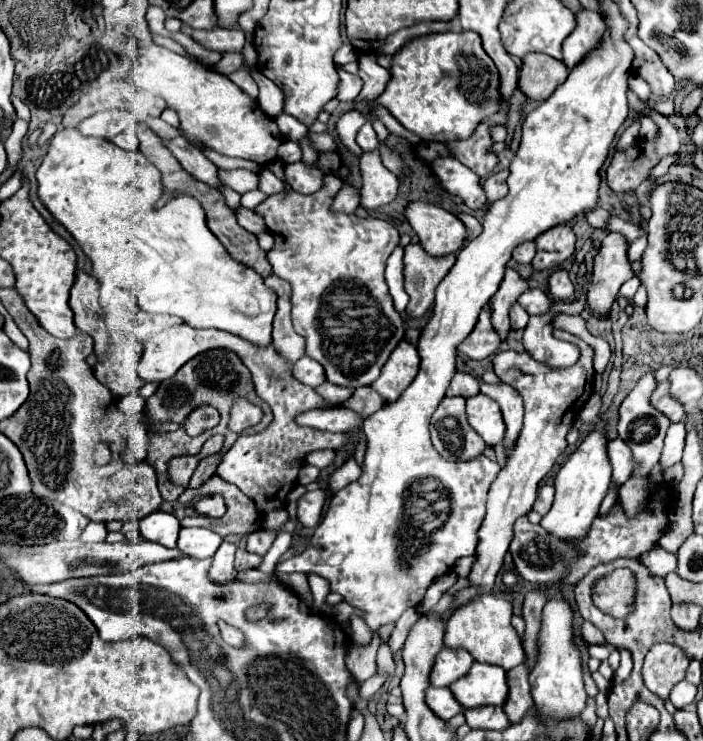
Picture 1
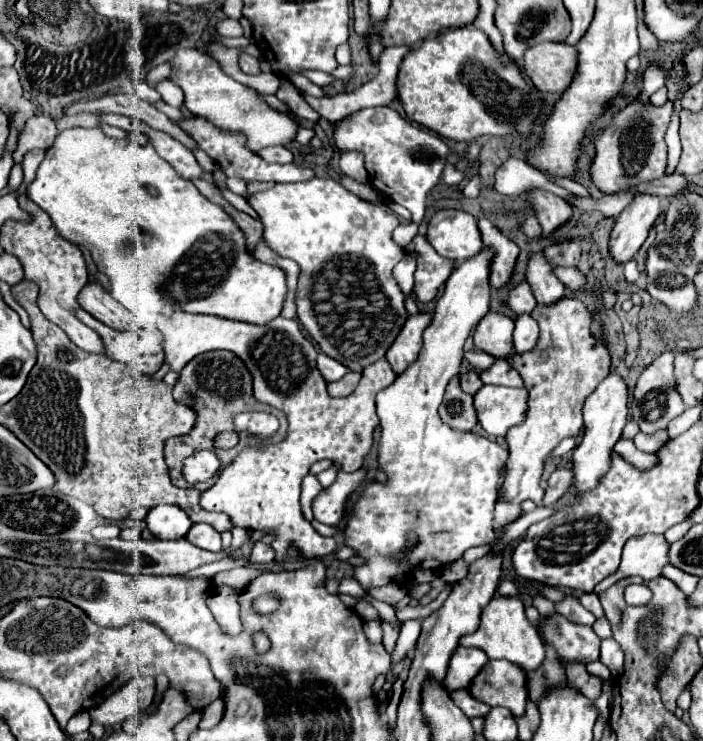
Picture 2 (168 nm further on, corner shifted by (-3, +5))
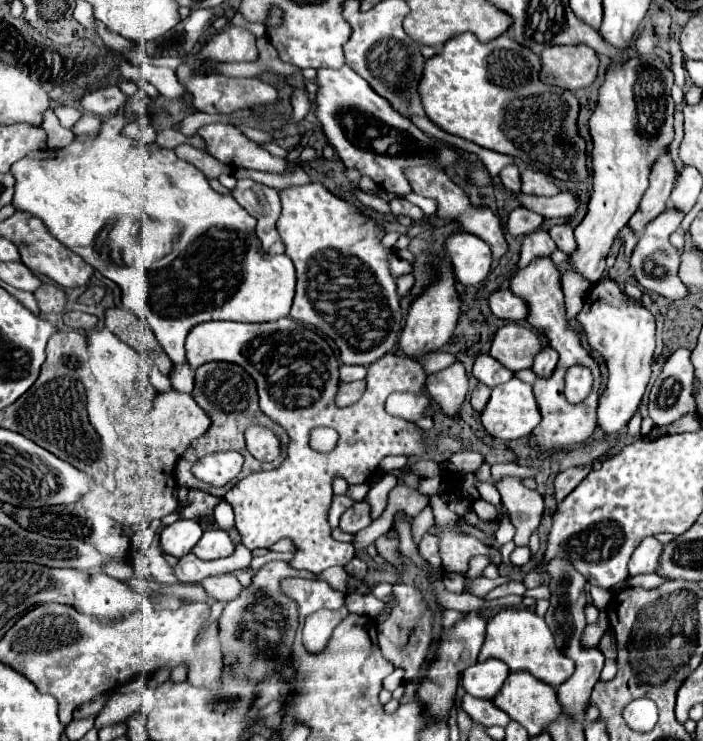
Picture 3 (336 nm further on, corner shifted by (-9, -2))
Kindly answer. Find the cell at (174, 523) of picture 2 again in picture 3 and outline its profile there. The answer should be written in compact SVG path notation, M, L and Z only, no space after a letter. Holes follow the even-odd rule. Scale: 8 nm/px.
M178 519L176 523L168 525L160 535L160 547L166 555L172 555L176 559L188 555L192 547L200 541L202 527L198 521L190 519Z

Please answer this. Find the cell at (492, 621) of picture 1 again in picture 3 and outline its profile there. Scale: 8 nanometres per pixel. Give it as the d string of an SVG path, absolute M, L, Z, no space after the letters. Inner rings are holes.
M502 609L486 627L486 641L478 655L478 661L500 659L512 671L528 671L548 685L562 685L574 673L574 661L566 657L554 643L554 635L544 617L538 617L530 609Z

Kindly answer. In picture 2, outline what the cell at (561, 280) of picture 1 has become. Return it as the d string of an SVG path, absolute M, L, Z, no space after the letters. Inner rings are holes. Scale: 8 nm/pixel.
M564 242L556 246L548 246L544 250L544 256L548 258L548 264L552 266L578 266L580 260L580 244L578 242Z

